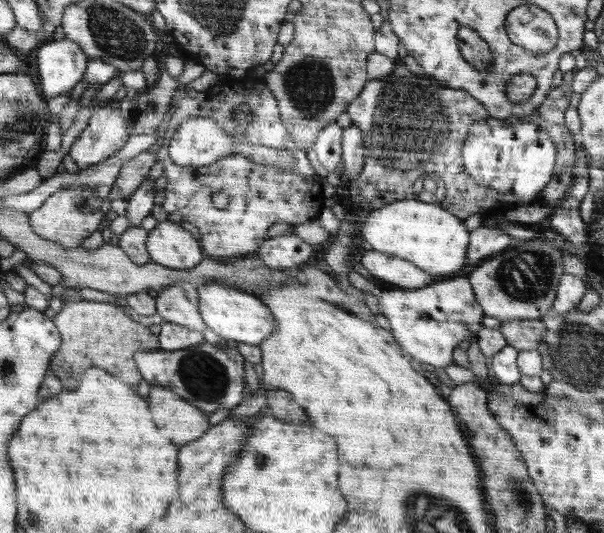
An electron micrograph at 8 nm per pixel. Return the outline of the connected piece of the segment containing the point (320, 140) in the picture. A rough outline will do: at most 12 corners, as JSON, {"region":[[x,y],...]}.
{"region":[[327,126],[314,143],[326,171],[343,161],[342,127]]}

